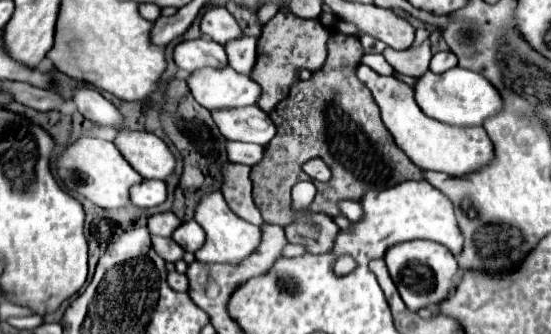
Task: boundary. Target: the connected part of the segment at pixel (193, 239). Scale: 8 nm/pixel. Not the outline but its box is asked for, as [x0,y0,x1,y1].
[171,221,205,253]

